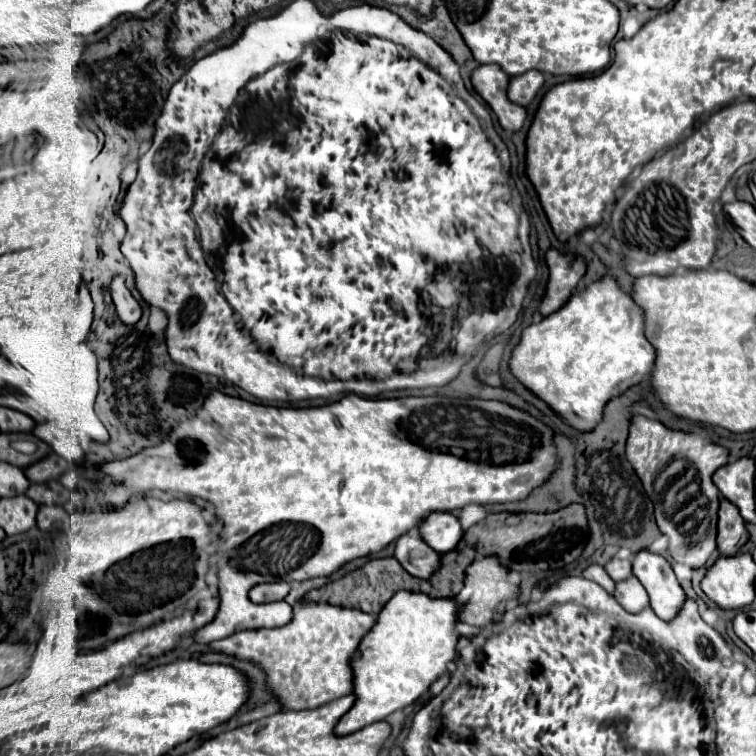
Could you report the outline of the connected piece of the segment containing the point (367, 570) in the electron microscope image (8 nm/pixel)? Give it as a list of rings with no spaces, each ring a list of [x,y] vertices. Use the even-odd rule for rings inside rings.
[[[388,557],[388,559],[372,559],[372,561],[368,561],[364,567],[358,567],[358,569],[354,569],[354,571],[346,573],[344,577],[326,583],[326,585],[320,587],[320,589],[308,591],[308,593],[302,597],[302,601],[330,603],[330,605],[338,605],[338,607],[346,607],[346,609],[358,609],[358,611],[364,611],[364,613],[378,615],[380,609],[390,601],[390,597],[392,597],[396,591],[400,591],[400,589],[414,591],[414,593],[426,593],[428,597],[434,597],[434,599],[446,597],[446,593],[428,591],[428,583],[430,583],[430,579],[426,581],[426,579],[416,579],[416,577],[408,575],[394,557]]]

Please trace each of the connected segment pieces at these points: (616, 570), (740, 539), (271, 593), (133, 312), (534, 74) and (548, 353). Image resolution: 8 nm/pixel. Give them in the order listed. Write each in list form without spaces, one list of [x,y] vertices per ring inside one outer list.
[[[610,559],[606,565],[604,565],[606,573],[614,579],[614,581],[622,581],[626,577],[632,575],[632,563],[630,561],[624,561],[624,559]]]
[[[720,499],[718,509],[718,551],[724,555],[736,555],[740,547],[748,541],[746,523],[738,513],[736,505]]]
[[[262,583],[250,589],[250,601],[252,603],[270,603],[280,601],[288,595],[290,585],[288,583]]]
[[[120,275],[112,277],[112,281],[110,281],[110,293],[112,293],[112,301],[116,305],[116,313],[122,319],[122,323],[134,325],[142,317],[142,307],[132,297],[132,293],[126,289],[124,279]]]
[[[528,71],[518,77],[510,77],[508,99],[516,105],[526,107],[536,97],[542,83],[544,83],[544,75],[540,71]]]
[[[610,277],[588,285],[564,307],[526,327],[508,363],[516,381],[580,433],[592,431],[602,421],[606,403],[640,383],[652,365],[654,347],[644,335],[642,311]]]

